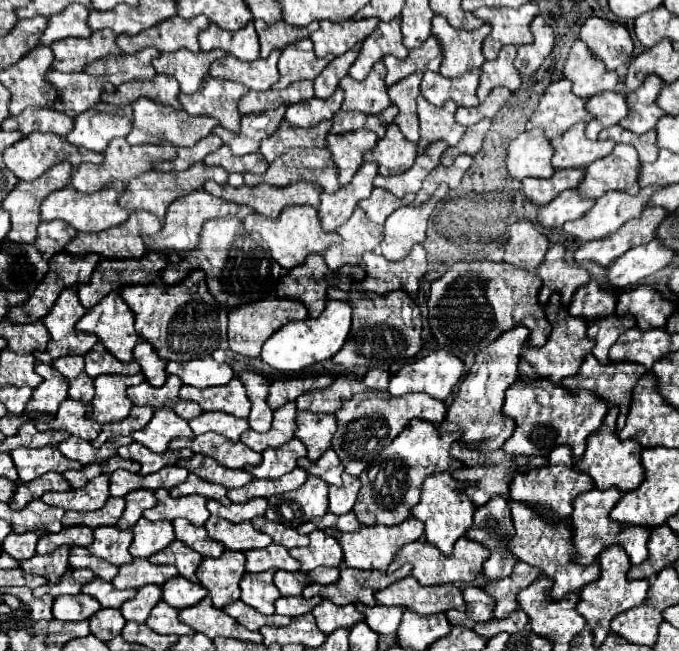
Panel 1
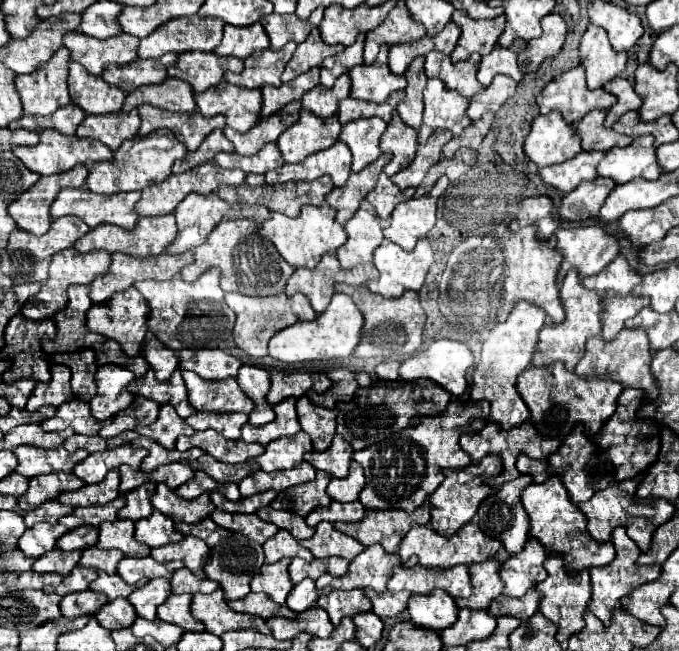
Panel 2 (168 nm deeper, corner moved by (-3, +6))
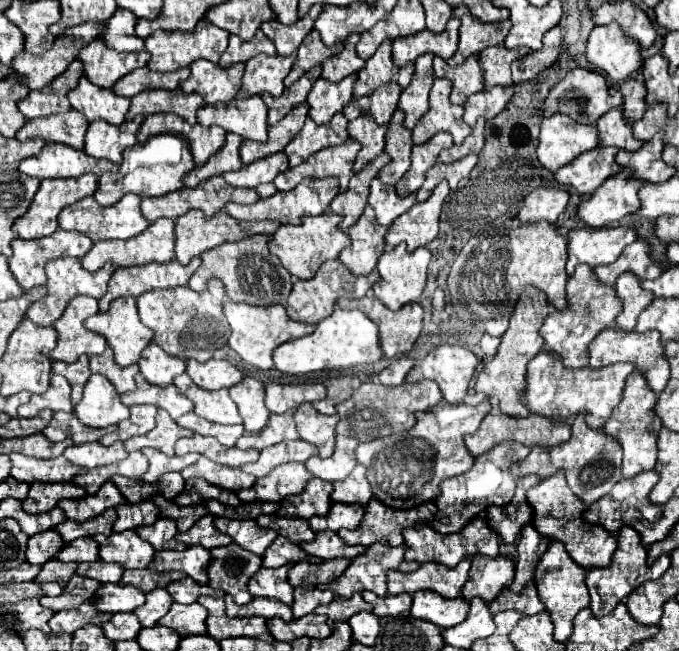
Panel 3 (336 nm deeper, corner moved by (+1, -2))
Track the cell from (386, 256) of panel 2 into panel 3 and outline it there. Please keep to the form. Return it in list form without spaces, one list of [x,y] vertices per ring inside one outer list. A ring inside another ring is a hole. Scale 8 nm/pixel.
[[[399,244],[393,250],[385,252],[377,264],[377,270],[381,274],[381,282],[377,282],[373,286],[375,296],[391,310],[399,310],[407,302],[417,302],[421,298],[423,288],[425,288],[429,260],[431,260],[431,252],[427,248],[417,248],[413,252],[407,252],[405,244]]]

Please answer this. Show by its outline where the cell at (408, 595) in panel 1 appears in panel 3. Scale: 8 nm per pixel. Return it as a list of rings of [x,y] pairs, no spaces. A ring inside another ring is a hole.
[[[463,558],[455,568],[441,566],[437,562],[421,564],[415,572],[397,572],[389,570],[387,574],[387,590],[389,594],[413,594],[419,590],[433,590],[445,598],[457,598],[461,596],[461,588],[469,578],[469,566],[471,558]]]

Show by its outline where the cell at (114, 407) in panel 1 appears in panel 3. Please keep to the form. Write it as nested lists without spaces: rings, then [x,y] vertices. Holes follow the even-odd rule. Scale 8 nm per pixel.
[[[91,374],[89,382],[85,384],[83,400],[73,412],[81,424],[91,428],[107,428],[129,418],[129,408],[121,404],[117,390],[101,374]]]

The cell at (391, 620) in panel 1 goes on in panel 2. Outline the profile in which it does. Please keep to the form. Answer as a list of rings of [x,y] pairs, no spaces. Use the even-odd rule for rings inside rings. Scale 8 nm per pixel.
[[[383,592],[383,594],[375,594],[371,598],[373,604],[373,614],[377,614],[379,618],[387,618],[387,616],[397,616],[407,608],[407,600],[411,598],[409,592]]]

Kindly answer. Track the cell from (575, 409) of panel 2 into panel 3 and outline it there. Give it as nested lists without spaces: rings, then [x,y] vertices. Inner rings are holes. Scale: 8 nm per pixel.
[[[541,350],[527,368],[527,390],[523,402],[533,414],[541,414],[553,420],[571,420],[579,412],[587,412],[587,424],[593,428],[603,428],[613,408],[619,406],[625,388],[625,378],[635,370],[633,364],[611,364],[605,368],[577,368],[569,370],[549,350]]]

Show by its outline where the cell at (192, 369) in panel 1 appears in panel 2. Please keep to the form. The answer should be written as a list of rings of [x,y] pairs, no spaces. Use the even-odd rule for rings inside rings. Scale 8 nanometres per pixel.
[[[183,350],[181,352],[181,370],[191,370],[203,380],[225,380],[237,374],[241,360],[231,356],[225,350]]]

